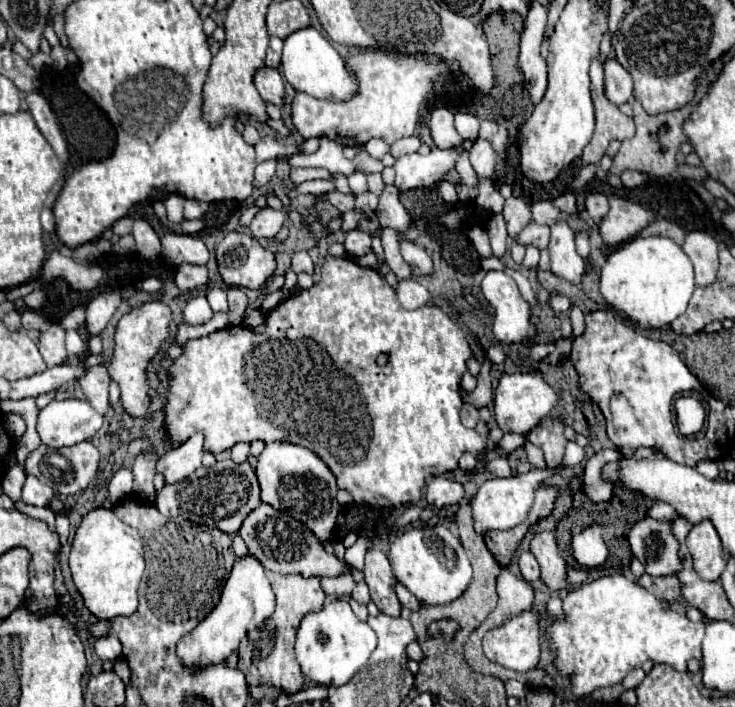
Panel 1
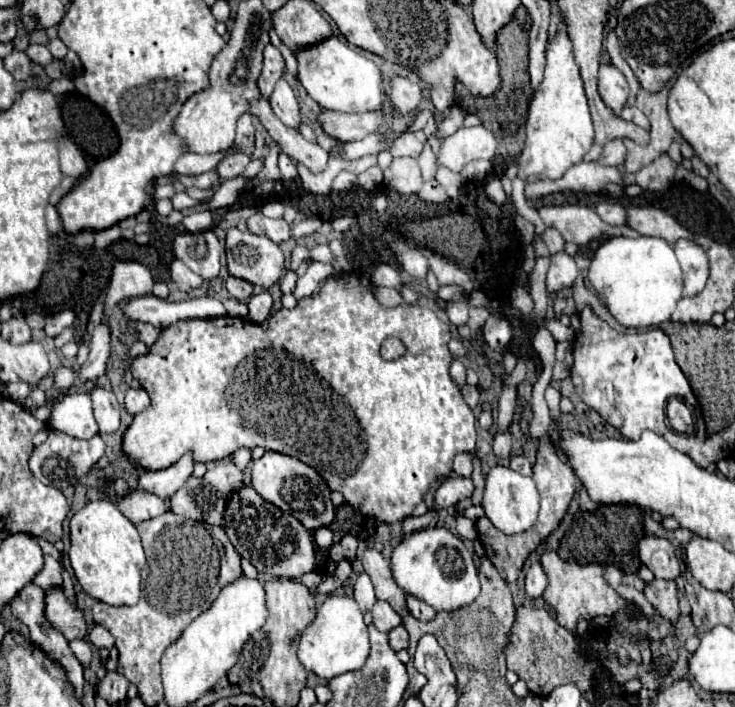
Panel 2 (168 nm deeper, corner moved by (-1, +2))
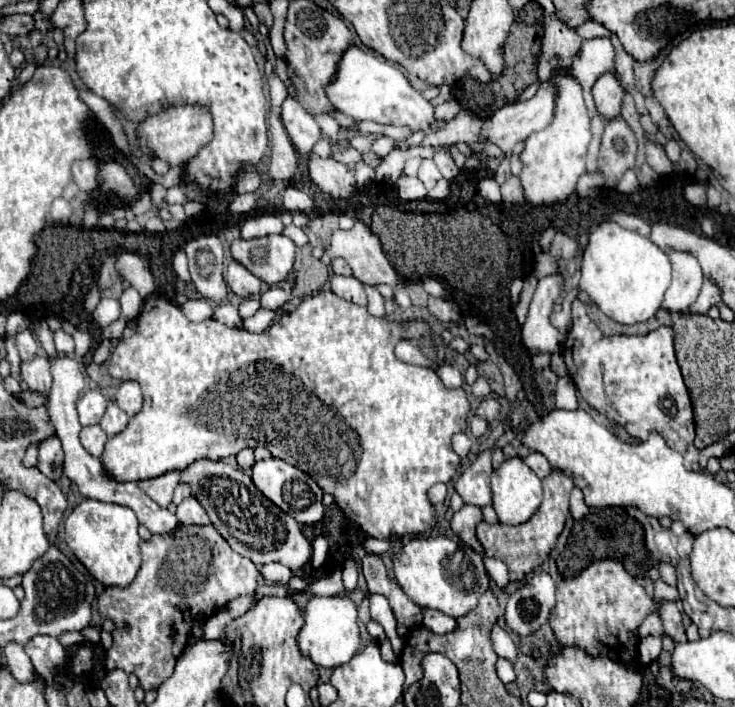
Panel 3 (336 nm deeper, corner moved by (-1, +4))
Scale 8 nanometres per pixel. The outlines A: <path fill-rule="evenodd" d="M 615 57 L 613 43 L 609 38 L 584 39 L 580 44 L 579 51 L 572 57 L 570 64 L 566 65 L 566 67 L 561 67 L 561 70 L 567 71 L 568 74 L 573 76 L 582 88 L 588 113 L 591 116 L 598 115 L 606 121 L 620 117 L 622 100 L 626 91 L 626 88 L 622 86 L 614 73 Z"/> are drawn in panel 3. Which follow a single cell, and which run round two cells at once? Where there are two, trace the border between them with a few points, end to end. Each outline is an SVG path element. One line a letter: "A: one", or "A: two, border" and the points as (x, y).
A: two, border (613, 72), (606, 71), (591, 88), (596, 114)

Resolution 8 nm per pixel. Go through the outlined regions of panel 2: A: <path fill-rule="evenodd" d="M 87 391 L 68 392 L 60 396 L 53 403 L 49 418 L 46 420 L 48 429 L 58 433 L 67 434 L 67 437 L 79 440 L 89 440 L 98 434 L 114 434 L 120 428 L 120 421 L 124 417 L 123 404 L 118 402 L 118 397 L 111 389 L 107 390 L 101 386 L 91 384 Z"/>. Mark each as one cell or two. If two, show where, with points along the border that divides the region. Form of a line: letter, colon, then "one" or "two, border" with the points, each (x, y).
A: two, border (87, 391), (93, 412), (99, 433)

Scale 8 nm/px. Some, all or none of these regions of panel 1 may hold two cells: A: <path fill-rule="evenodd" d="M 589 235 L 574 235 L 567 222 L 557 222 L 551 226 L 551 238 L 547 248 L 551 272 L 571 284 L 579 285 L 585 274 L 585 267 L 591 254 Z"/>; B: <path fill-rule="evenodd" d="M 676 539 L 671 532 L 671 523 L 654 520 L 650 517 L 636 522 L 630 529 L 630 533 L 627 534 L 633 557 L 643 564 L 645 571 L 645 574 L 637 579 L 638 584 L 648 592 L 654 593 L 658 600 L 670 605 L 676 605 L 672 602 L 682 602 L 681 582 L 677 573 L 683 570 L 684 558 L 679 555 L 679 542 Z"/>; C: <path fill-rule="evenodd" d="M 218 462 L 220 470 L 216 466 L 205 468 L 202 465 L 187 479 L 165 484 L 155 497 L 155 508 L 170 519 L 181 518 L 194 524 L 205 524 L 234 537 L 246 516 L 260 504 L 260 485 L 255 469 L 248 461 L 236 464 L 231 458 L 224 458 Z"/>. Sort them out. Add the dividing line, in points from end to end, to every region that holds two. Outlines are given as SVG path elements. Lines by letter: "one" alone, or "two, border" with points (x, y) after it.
A: two, border (575, 235), (575, 251), (587, 260)
B: two, border (645, 573), (654, 576), (672, 573), (676, 575)
C: one

